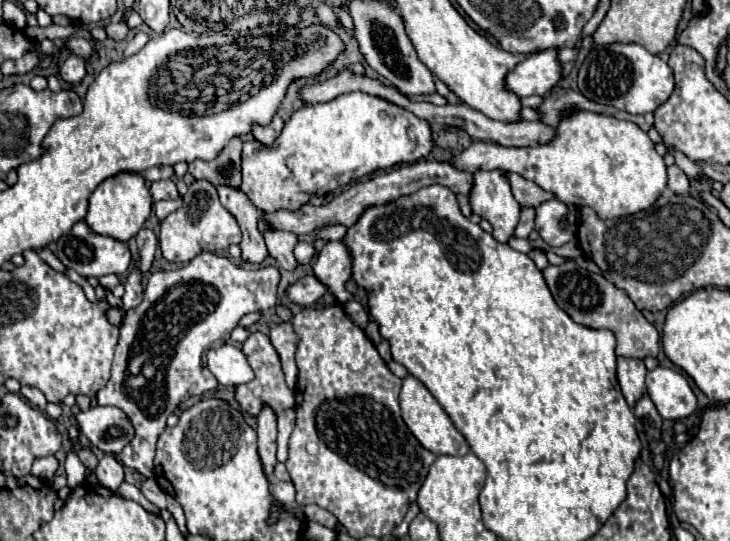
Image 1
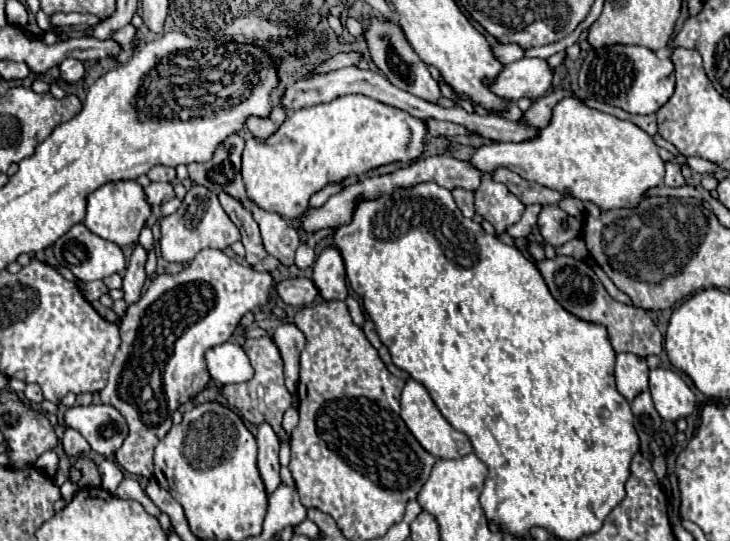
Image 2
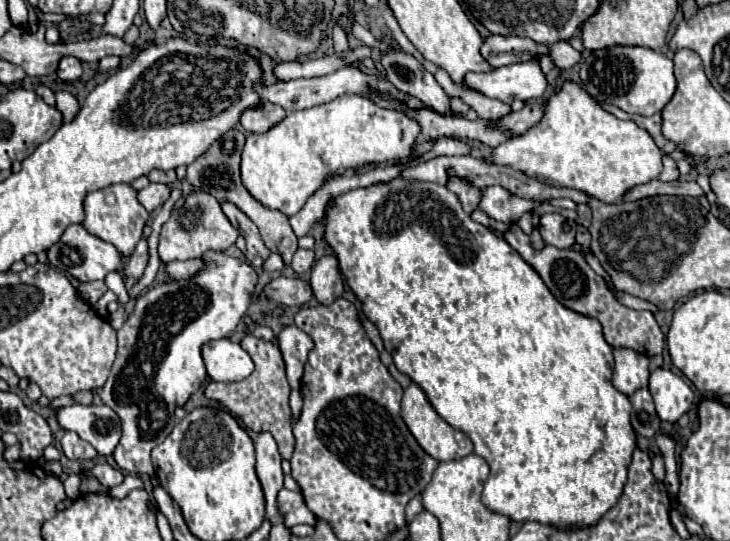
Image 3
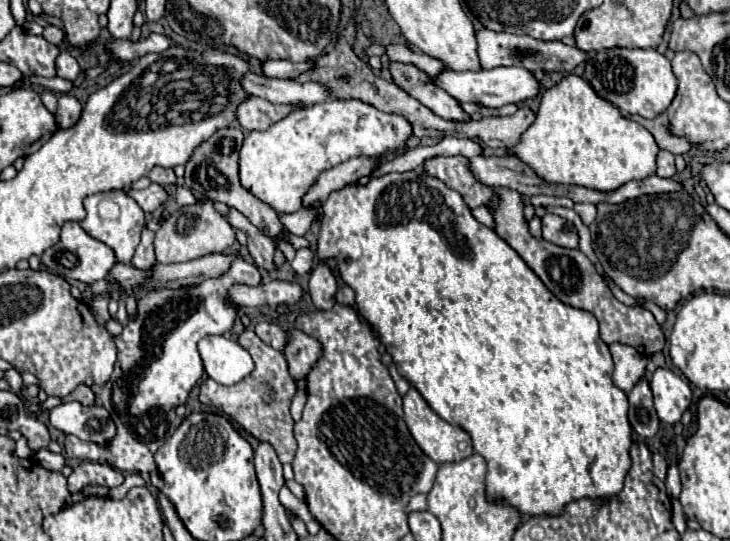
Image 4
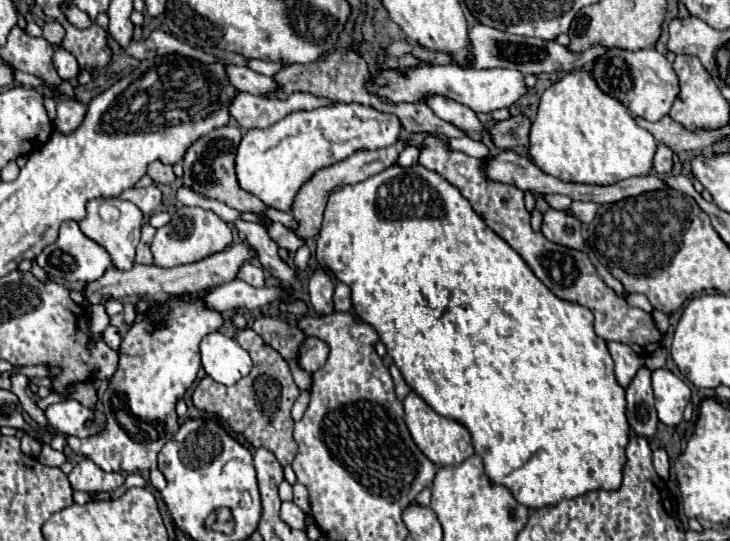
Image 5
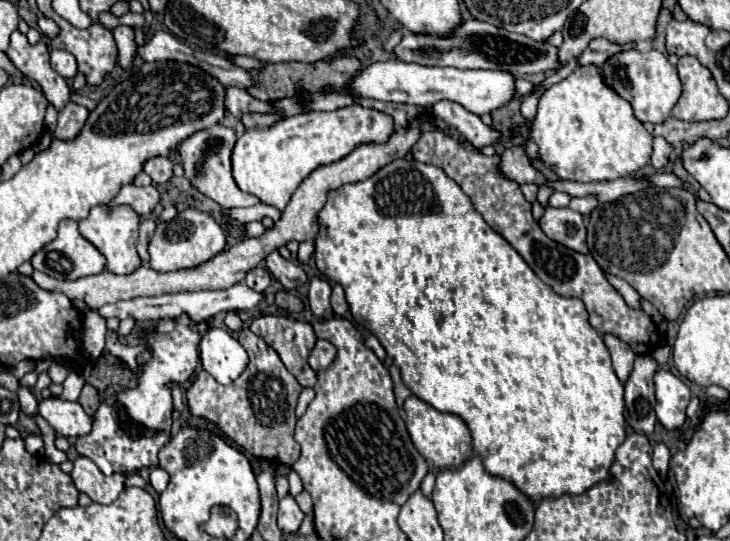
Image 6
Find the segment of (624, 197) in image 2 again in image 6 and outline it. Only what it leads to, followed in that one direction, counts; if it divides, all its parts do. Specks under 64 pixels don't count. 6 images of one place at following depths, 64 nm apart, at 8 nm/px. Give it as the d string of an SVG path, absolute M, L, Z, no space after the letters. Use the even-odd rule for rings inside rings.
M596 64L580 66L568 78L554 84L542 94L530 136L540 148L540 160L550 166L558 174L558 178L574 182L600 182L630 176L632 172L644 168L652 154L652 136L648 134L644 124L634 118L628 100L624 100L604 84L604 76L600 76L600 68Z

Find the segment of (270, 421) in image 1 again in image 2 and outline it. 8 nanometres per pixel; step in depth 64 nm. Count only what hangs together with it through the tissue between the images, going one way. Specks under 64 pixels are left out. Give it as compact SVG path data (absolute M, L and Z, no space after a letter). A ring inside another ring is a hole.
M268 424L258 426L256 442L258 442L258 470L264 480L268 496L272 496L272 492L282 484L280 482L280 462L278 462L280 442Z

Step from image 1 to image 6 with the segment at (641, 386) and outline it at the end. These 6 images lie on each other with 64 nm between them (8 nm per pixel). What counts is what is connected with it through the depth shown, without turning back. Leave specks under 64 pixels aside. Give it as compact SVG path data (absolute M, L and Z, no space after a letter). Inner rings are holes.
M608 332L602 334L602 338L604 338L606 348L610 350L614 372L616 372L616 376L624 382L624 380L628 378L628 374L632 372L632 364L634 364L636 354L628 348L628 344L624 344L620 338L616 338L616 336L608 334Z

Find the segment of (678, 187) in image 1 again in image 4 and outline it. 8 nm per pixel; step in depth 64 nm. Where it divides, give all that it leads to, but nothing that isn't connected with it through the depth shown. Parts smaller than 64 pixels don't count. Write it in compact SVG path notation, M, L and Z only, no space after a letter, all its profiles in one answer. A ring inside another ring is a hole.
M660 150L658 152L658 158L656 158L656 174L660 178L670 178L674 172L676 172L676 166L674 166L674 154L666 152L666 150Z

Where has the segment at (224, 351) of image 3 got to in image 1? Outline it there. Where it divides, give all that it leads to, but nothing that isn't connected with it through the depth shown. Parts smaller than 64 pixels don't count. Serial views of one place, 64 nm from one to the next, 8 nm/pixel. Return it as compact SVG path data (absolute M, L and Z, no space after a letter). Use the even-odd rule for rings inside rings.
M224 344L220 348L210 350L206 354L206 364L222 386L238 386L254 378L254 372L244 352L234 344Z

